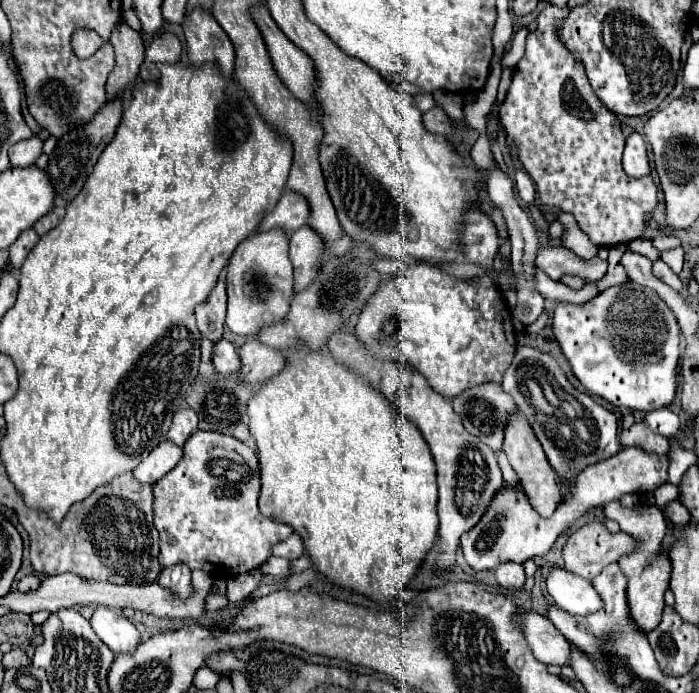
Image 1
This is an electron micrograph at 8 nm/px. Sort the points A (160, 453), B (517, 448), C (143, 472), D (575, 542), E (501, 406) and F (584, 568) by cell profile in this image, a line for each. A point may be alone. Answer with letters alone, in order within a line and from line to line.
A C
B
D F
E

